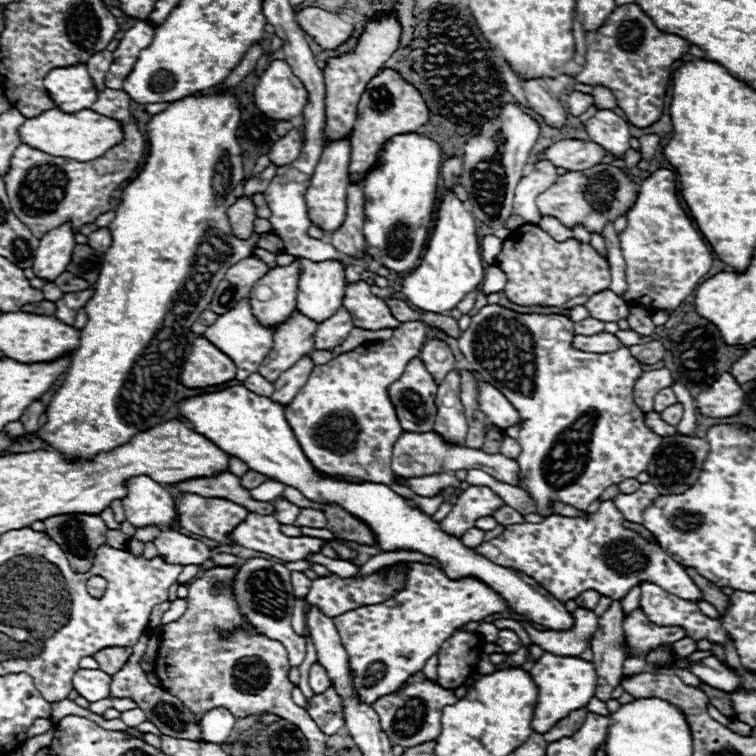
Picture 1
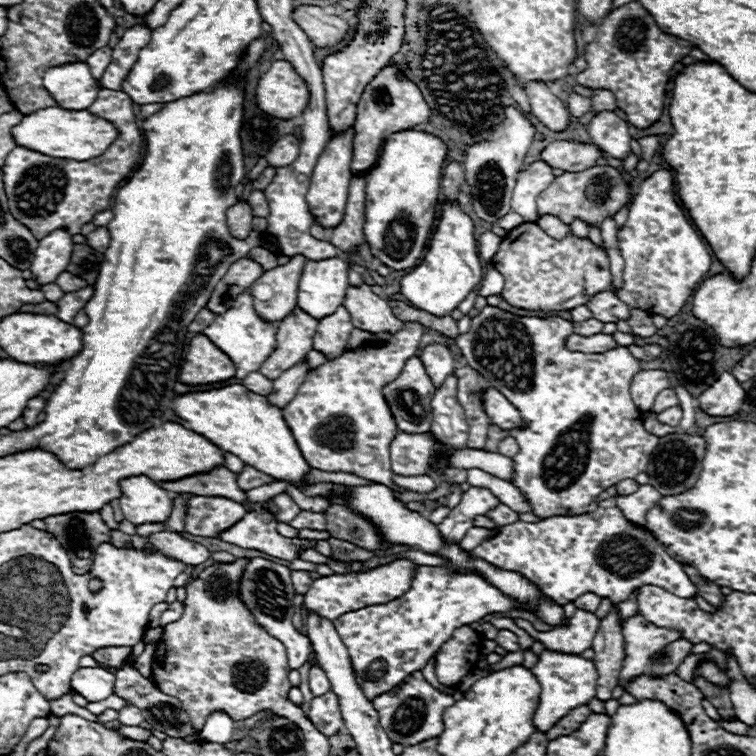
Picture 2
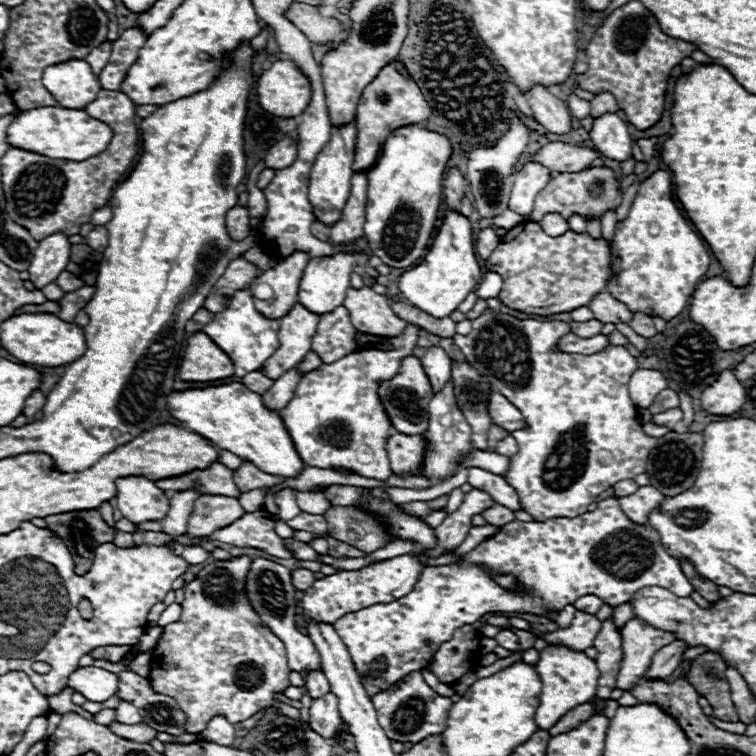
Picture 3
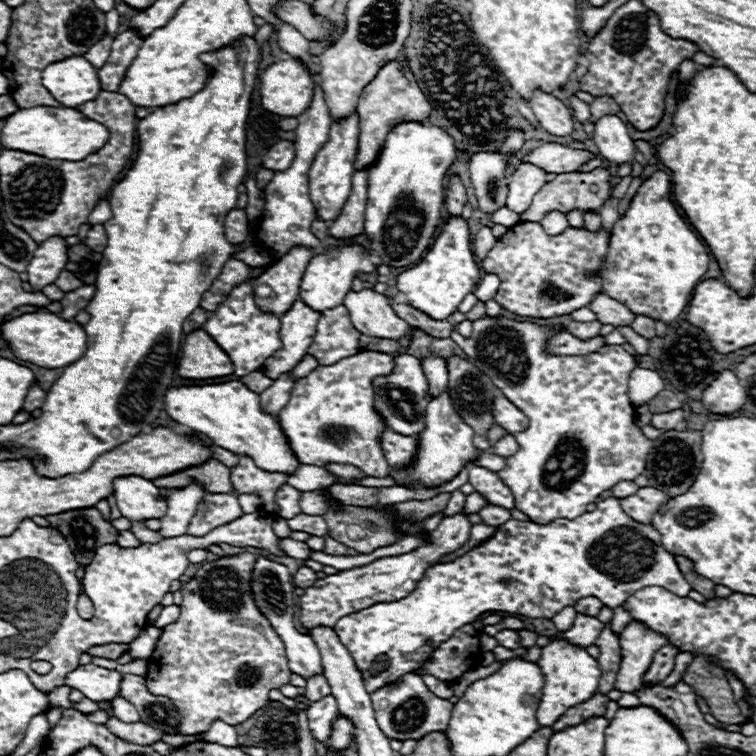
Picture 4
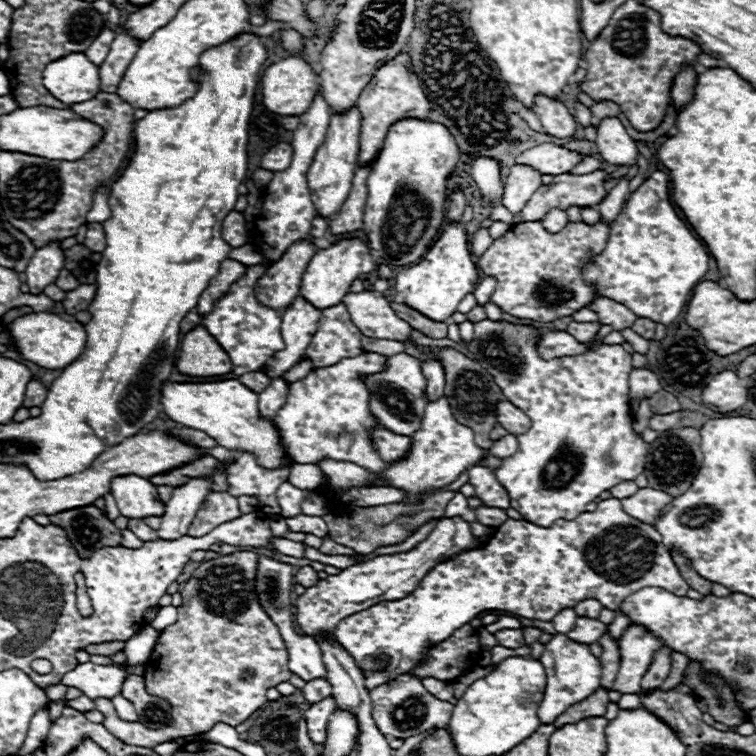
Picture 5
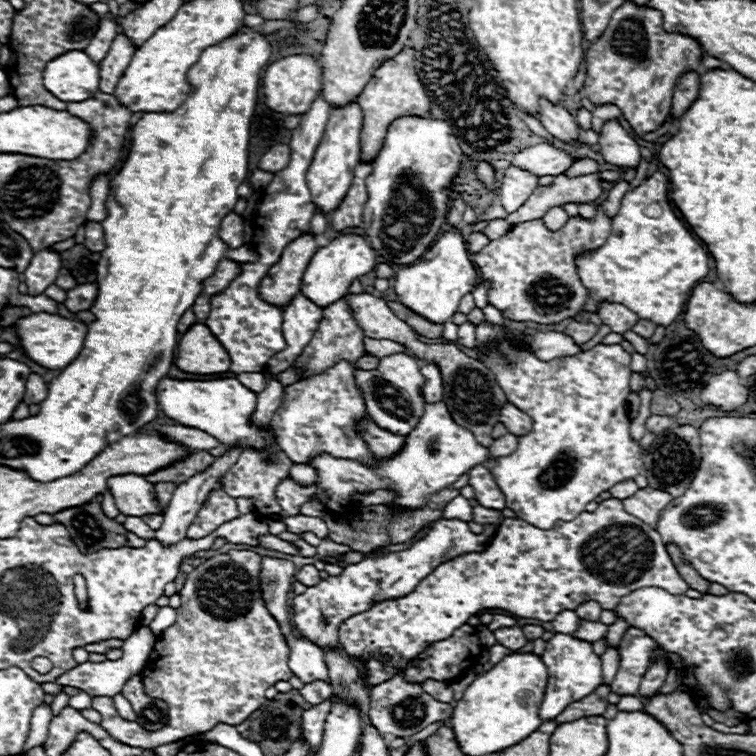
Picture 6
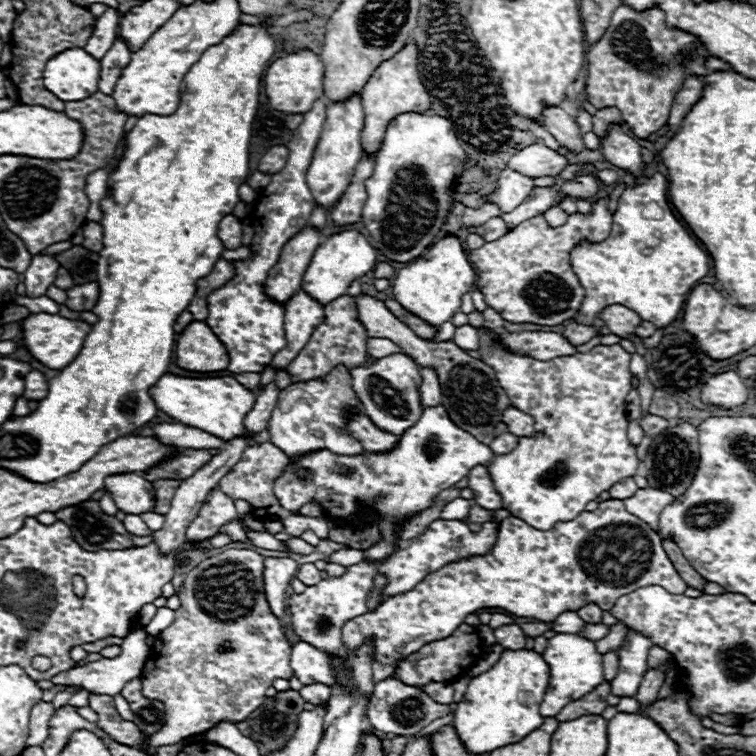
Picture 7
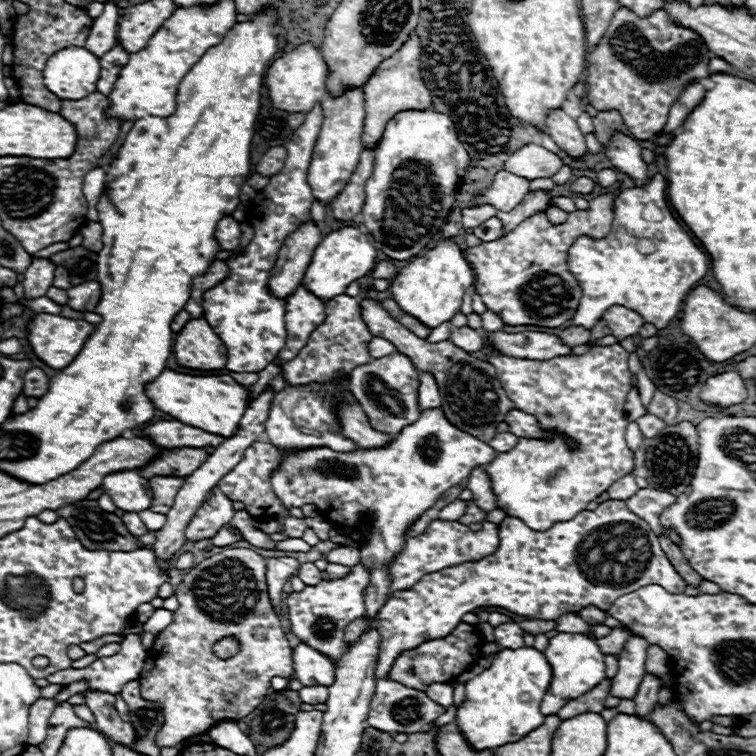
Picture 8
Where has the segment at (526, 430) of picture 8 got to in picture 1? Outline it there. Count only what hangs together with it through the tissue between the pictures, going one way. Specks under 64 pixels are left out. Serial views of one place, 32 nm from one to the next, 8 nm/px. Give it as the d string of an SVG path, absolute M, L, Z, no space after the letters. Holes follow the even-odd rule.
M486 382L478 384L478 404L480 404L480 410L486 414L486 418L502 430L506 430L508 426L514 426L520 420L518 412L502 396L502 392Z

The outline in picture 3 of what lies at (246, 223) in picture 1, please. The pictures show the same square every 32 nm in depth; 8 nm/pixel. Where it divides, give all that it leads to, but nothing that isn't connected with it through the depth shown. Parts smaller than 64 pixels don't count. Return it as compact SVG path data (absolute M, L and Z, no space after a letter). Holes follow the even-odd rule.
M236 204L232 210L228 210L228 214L226 214L226 226L230 226L230 238L244 240L250 234L250 230L252 230L248 206Z

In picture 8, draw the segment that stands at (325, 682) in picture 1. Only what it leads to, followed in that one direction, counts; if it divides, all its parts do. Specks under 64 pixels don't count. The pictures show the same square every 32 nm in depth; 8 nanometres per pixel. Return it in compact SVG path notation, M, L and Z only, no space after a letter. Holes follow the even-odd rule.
M304 686L298 694L300 694L304 704L324 704L328 700L326 686Z

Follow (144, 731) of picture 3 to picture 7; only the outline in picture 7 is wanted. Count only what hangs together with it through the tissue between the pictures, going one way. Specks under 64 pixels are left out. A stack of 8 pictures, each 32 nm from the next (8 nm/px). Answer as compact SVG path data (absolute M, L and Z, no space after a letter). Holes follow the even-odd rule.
M226 550L206 558L186 574L182 588L176 592L182 602L176 610L176 620L154 638L150 656L140 675L144 696L160 700L165 706L164 726L156 734L146 736L134 722L114 722L114 740L118 738L118 742L126 746L142 746L148 742L158 748L202 734L218 722L238 724L266 700L266 688L270 688L276 678L290 680L294 676L290 670L290 644L278 618L270 616L270 608L264 600L262 570L264 556L252 550Z

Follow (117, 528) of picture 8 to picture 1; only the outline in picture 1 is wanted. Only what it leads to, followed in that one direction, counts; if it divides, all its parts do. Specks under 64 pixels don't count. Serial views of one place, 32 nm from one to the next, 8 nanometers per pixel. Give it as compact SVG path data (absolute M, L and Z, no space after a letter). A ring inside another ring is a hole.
M64 514L44 520L46 534L66 552L70 564L78 572L86 572L94 552L106 542L106 524L92 514Z

